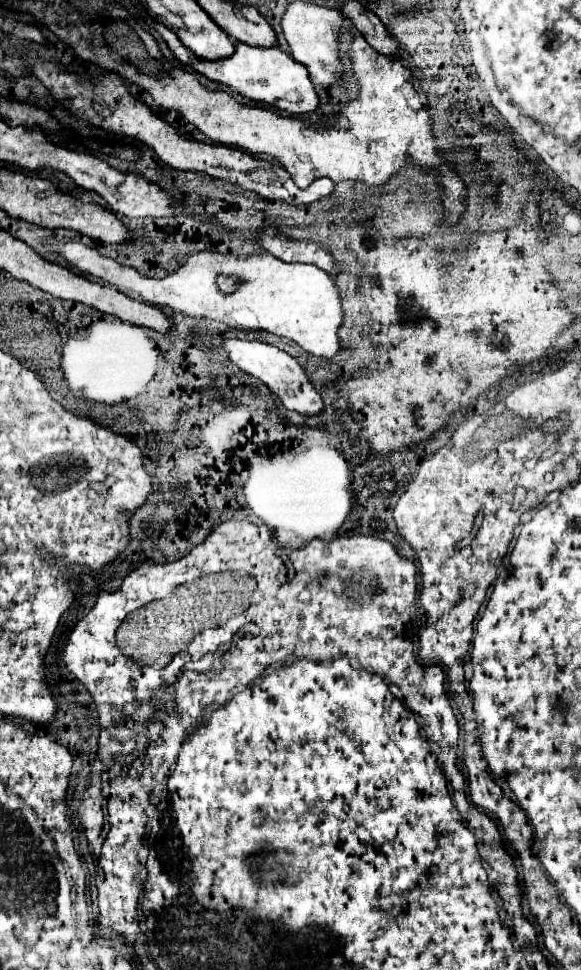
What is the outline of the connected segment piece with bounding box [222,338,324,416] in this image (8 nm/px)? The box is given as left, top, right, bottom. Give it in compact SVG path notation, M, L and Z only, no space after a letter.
M228 338L222 340L222 348L228 354L230 362L234 362L246 374L262 380L270 388L270 392L274 392L282 400L282 404L288 410L294 410L294 412L300 412L300 414L310 414L310 416L318 414L322 410L324 404L322 404L320 394L314 390L308 376L300 368L300 364L290 354L286 354L284 350L278 350L276 346L270 346L270 344L264 344L264 342L228 340Z

